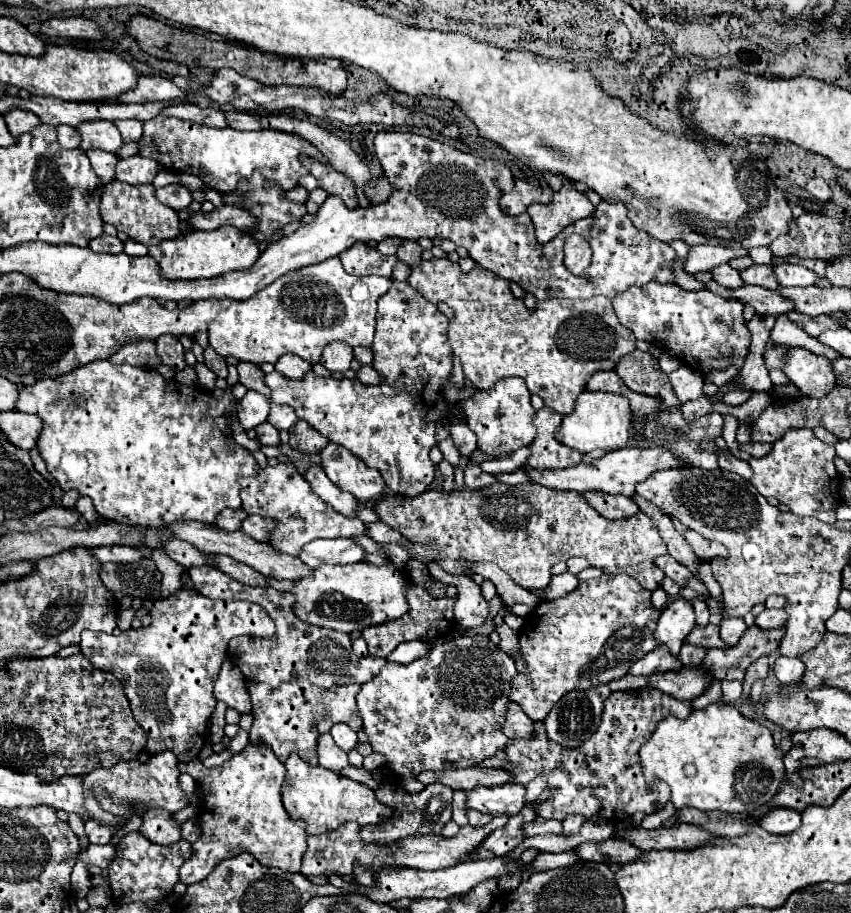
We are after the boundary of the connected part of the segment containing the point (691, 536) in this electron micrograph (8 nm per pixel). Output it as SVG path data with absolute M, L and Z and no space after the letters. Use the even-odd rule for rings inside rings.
M690 528L684 532L684 538L688 540L688 544L694 548L694 552L696 552L702 560L710 560L710 558L714 558L714 556L726 554L726 548L724 548L722 544L710 542L710 540L702 538L698 532L694 532L694 530L690 530Z

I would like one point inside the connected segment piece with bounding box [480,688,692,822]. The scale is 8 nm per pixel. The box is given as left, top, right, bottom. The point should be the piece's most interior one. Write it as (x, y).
(603, 777)

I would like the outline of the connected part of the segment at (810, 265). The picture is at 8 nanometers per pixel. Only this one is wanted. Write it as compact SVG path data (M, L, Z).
M774 256L774 258L772 258L772 262L776 262L776 264L783 262L800 264L810 270L814 270L818 276L825 277L826 261L821 259L800 259L795 256L781 258Z

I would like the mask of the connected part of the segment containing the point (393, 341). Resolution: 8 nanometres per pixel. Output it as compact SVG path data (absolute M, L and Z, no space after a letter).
M392 280L390 290L378 300L376 334L374 334L374 344L372 344L372 352L374 352L374 364L372 364L372 366L377 372L380 372L380 374L384 376L384 382L378 384L378 386L364 386L364 384L360 384L360 382L356 382L356 380L320 378L320 376L316 376L314 372L304 374L304 376L298 378L298 380L288 380L288 378L284 378L282 374L272 372L272 374L266 374L266 376L264 376L266 386L272 390L270 402L272 402L272 404L286 404L286 406L292 406L292 408L296 410L296 416L298 416L300 420L306 420L314 430L318 430L318 432L320 432L322 436L326 436L330 442L336 442L336 444L348 448L348 450L350 450L356 458L360 458L366 466L378 470L378 472L382 474L386 486L388 486L392 492L396 492L396 494L400 494L400 496L410 496L410 498L412 498L412 496L420 496L420 494L430 486L430 482L434 480L434 472L436 472L436 466L432 464L432 460L430 460L430 456L428 456L428 454L430 454L430 448L436 446L434 424L436 424L436 420L446 420L446 422L448 422L448 420L456 414L456 410L458 410L458 404L456 404L456 408L454 408L454 406L450 406L450 404L446 402L446 398L444 398L444 388L450 384L446 378L448 378L450 372L452 372L452 350L450 350L450 344L446 342L446 330L448 330L448 318L438 310L436 304L430 304L426 298L422 298L422 294L418 294L418 290L410 288L408 282Z

